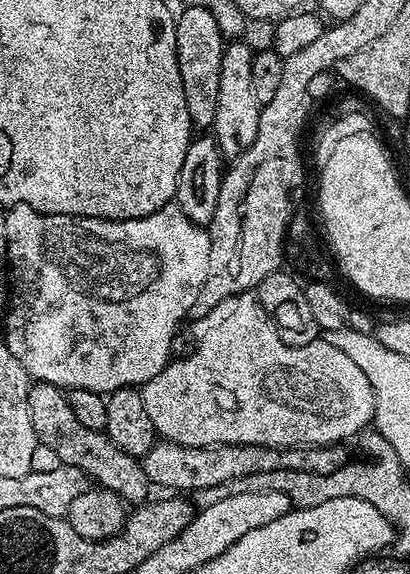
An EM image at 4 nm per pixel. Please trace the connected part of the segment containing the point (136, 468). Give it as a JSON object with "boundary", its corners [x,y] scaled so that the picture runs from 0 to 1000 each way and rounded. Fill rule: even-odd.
{"boundary":[[[85,664],[66,690],[66,707],[88,770],[129,784],[154,810],[207,821],[207,828],[229,843],[232,838],[241,843],[234,847],[283,859],[302,875],[349,876],[361,871],[363,840],[346,808],[300,782],[290,782],[256,753],[205,744],[188,723],[178,723],[163,685],[144,672]]]}

